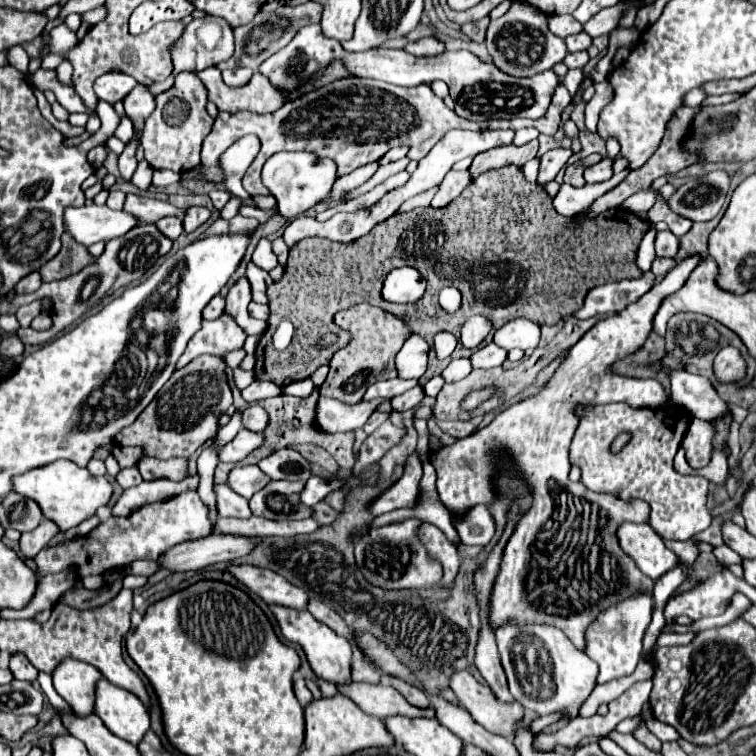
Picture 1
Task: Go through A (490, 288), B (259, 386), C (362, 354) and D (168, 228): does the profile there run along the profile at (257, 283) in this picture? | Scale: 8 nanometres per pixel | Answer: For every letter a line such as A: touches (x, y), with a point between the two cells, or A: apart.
A: touches (267, 292)
B: apart
C: apart
D: apart

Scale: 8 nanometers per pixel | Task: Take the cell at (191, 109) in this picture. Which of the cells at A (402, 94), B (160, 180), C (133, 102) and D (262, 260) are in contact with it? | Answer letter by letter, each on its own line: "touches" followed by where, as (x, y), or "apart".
A: touches (204, 140)
B: touches (167, 169)
C: touches (149, 115)
D: apart

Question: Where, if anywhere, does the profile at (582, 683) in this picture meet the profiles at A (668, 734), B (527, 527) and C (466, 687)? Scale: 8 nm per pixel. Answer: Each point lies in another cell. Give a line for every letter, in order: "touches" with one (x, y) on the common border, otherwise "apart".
A: apart
B: touches (547, 624)
C: touches (520, 703)

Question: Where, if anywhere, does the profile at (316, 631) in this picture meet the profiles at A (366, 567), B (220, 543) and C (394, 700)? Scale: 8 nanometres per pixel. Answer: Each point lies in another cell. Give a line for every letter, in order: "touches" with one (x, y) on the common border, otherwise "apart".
A: apart
B: apart
C: touches (343, 682)

